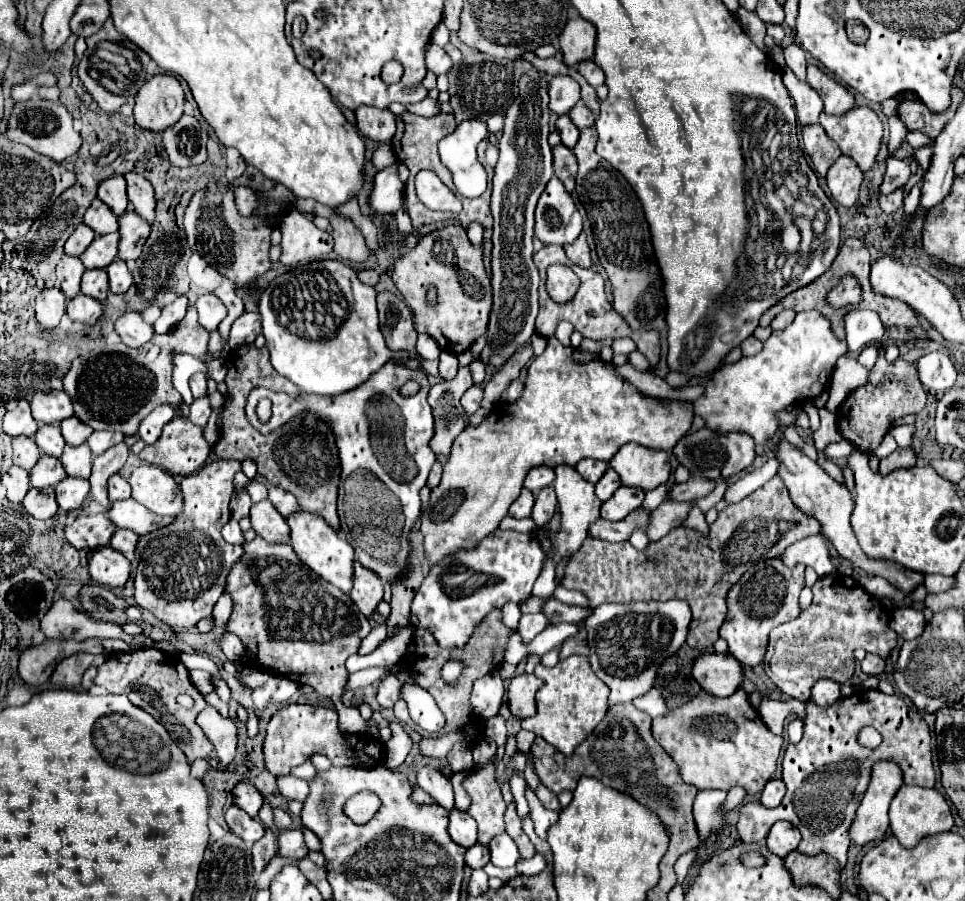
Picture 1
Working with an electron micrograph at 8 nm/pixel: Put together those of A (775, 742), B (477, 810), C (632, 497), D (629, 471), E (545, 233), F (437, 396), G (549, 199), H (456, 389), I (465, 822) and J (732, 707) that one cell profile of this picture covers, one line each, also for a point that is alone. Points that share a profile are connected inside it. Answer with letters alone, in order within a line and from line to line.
A J
B
C
D
E G
F H
I

